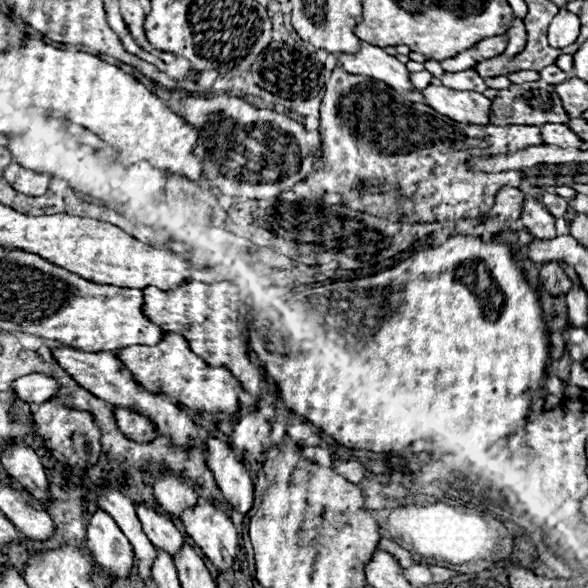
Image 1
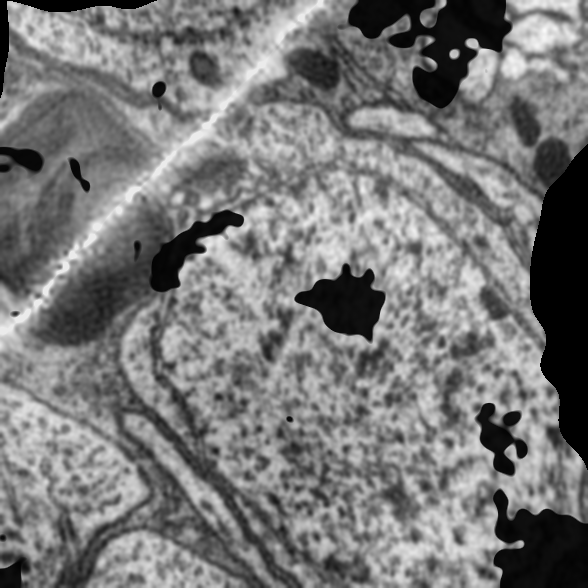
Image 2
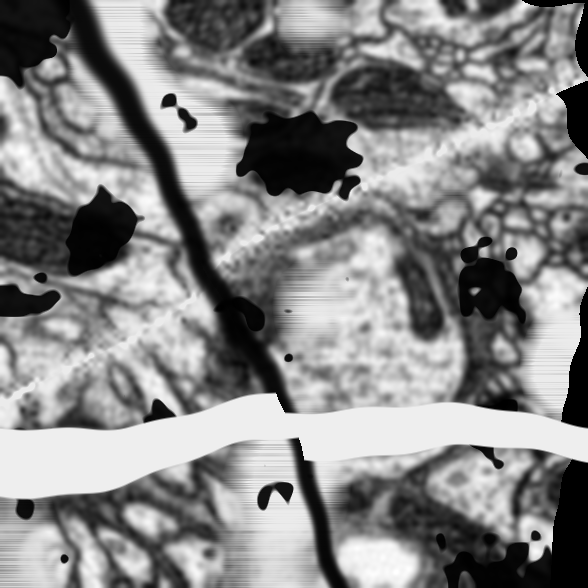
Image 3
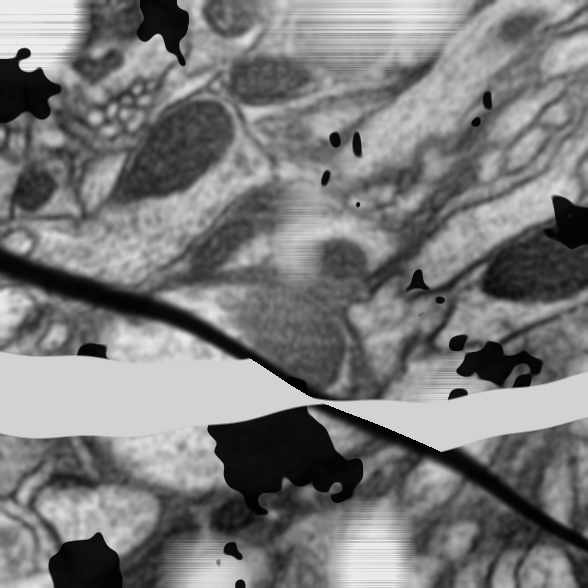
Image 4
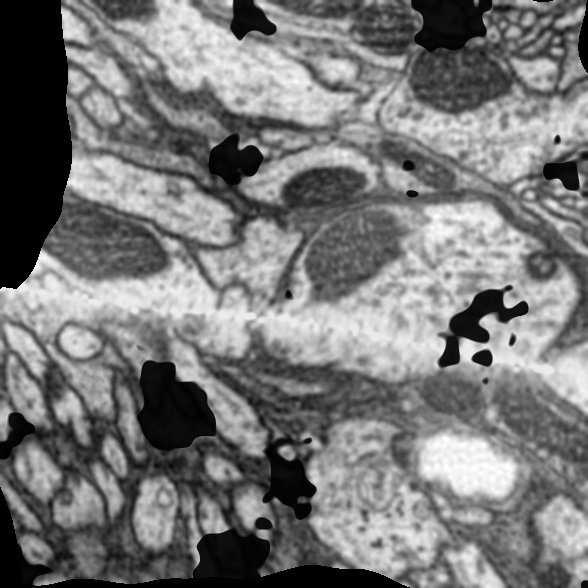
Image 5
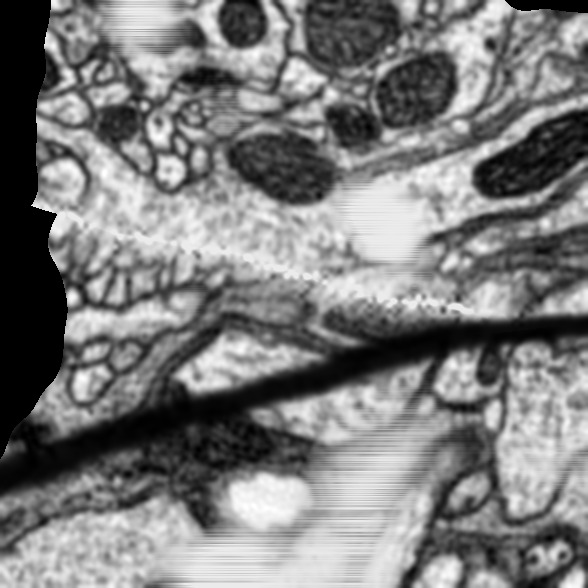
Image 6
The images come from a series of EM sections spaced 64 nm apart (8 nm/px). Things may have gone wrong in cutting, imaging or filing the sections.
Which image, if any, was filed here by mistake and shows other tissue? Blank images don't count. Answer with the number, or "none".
2

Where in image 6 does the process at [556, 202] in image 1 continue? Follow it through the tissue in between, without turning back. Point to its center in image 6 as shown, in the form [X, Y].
[118, 292]

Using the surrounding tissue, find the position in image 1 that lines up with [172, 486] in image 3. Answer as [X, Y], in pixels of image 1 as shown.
[192, 468]

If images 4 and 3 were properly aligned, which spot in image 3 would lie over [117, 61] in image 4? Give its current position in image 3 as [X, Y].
[454, 13]

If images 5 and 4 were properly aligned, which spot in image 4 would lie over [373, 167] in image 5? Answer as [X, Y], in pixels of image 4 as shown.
[278, 238]

